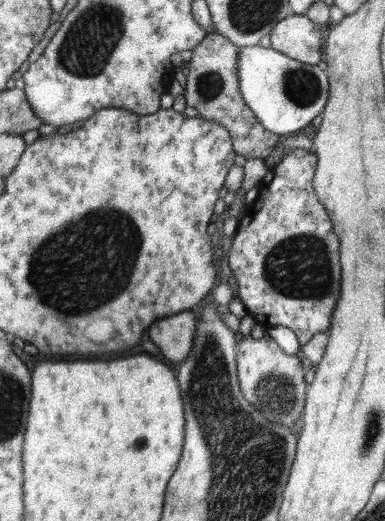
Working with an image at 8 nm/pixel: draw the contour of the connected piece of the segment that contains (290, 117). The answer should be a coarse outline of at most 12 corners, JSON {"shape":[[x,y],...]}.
{"shape":[[259,44],[238,46],[240,93],[265,130],[322,114],[327,73]]}

